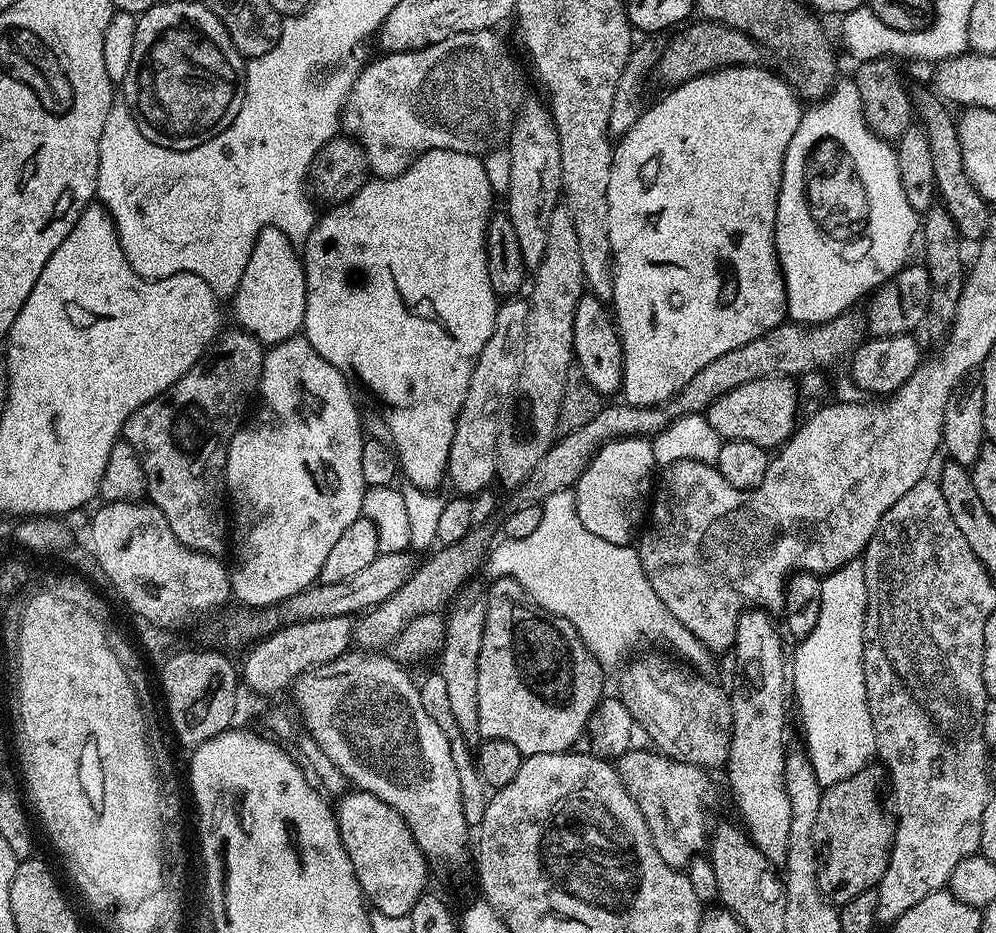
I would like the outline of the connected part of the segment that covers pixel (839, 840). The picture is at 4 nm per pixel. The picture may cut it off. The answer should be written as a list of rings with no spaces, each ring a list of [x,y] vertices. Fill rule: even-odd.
[[[873,762],[868,767],[858,770],[850,778],[834,786],[823,789],[820,794],[818,818],[814,826],[814,846],[818,862],[818,886],[829,904],[839,906],[858,898],[866,890],[876,888],[886,874],[886,866],[892,857],[892,843],[896,837],[896,817],[880,801],[880,795],[886,792],[886,772],[879,763]]]

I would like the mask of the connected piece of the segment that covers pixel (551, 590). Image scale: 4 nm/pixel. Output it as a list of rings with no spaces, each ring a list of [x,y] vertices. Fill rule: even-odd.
[[[571,491],[550,494],[540,510],[538,527],[527,536],[517,540],[501,539],[491,545],[486,556],[486,570],[489,577],[509,576],[514,578],[524,588],[528,599],[537,608],[550,613],[551,616],[561,616],[578,630],[582,642],[596,656],[601,668],[605,670],[619,669],[622,661],[629,654],[635,653],[639,644],[669,644],[680,656],[685,656],[692,664],[704,664],[710,659],[710,653],[670,610],[654,594],[654,586],[646,578],[642,570],[639,551],[626,544],[606,542],[606,538],[598,538],[598,534],[590,534],[582,522],[578,522],[576,513],[576,497]]]

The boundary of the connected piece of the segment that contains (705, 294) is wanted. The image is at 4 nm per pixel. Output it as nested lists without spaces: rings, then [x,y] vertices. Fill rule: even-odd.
[[[764,66],[717,68],[715,72],[707,72],[698,78],[677,84],[657,104],[652,104],[649,108],[647,105],[634,126],[630,126],[630,130],[615,141],[608,191],[608,225],[614,274],[614,294],[610,308],[614,313],[614,323],[620,333],[620,345],[624,351],[622,400],[625,404],[632,404],[636,408],[654,408],[667,404],[684,389],[690,378],[694,378],[694,374],[698,374],[698,370],[702,370],[702,366],[706,366],[706,362],[714,362],[714,358],[726,354],[726,350],[746,346],[746,342],[754,342],[754,338],[785,323],[784,273],[781,261],[776,258],[772,238],[773,220],[786,146],[790,146],[790,138],[794,138],[794,130],[798,130],[802,101],[775,71],[767,72],[766,69]]]

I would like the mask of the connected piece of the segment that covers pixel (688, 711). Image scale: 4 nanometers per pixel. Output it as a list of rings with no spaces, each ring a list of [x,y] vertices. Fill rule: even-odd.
[[[639,656],[632,658],[637,660],[629,659],[619,669],[618,697],[635,723],[641,729],[644,727],[645,734],[652,739],[651,747],[679,764],[693,764],[695,768],[705,770],[723,769],[728,763],[732,741],[729,693],[708,680],[675,672],[664,656]]]

